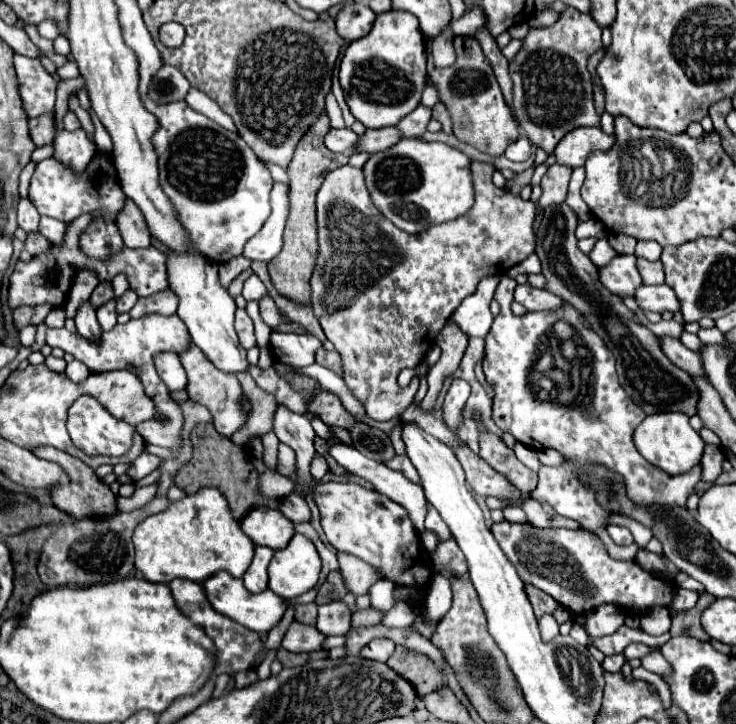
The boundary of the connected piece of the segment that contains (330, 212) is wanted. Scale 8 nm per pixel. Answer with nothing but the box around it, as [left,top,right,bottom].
[310,162,534,422]

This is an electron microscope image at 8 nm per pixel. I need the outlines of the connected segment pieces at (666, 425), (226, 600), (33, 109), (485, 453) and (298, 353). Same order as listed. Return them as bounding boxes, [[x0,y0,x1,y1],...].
[[634,412,704,474],[204,572,286,632],[14,54,56,118],[480,434,538,494],[270,332,320,368]]

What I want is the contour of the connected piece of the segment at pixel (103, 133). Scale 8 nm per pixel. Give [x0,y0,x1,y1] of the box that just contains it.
[89,109,113,153]

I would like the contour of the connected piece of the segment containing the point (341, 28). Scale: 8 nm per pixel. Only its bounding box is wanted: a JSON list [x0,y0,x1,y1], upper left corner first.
[336,2,376,42]

